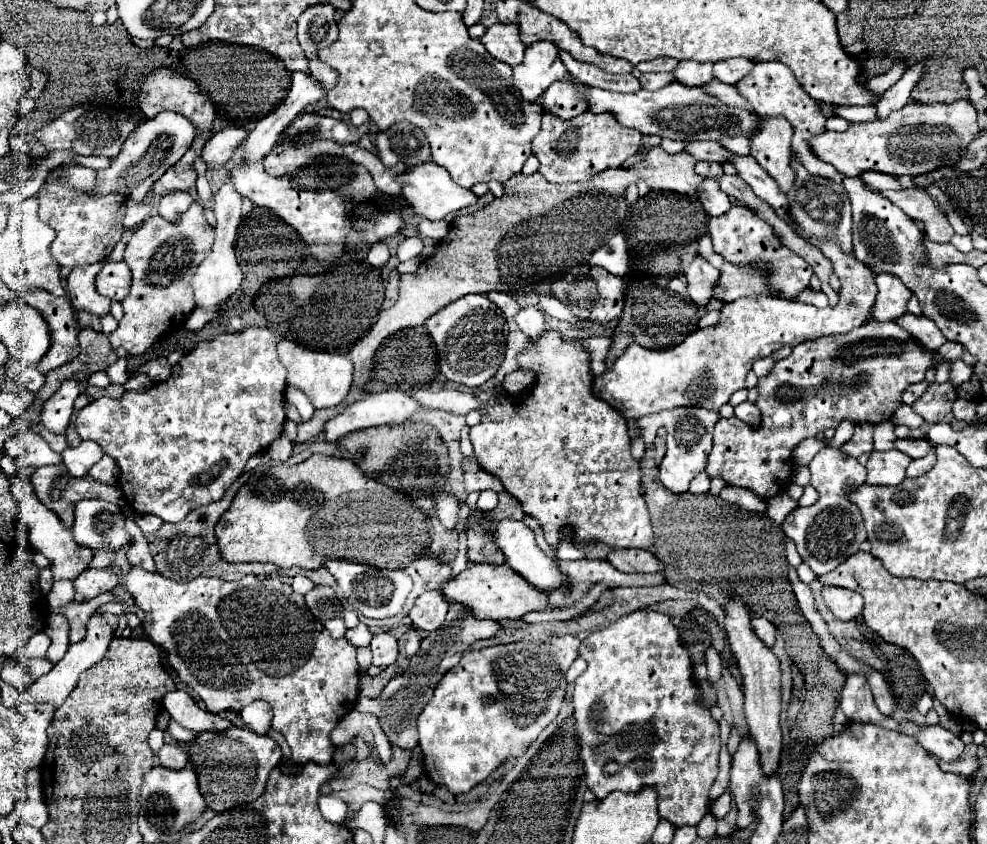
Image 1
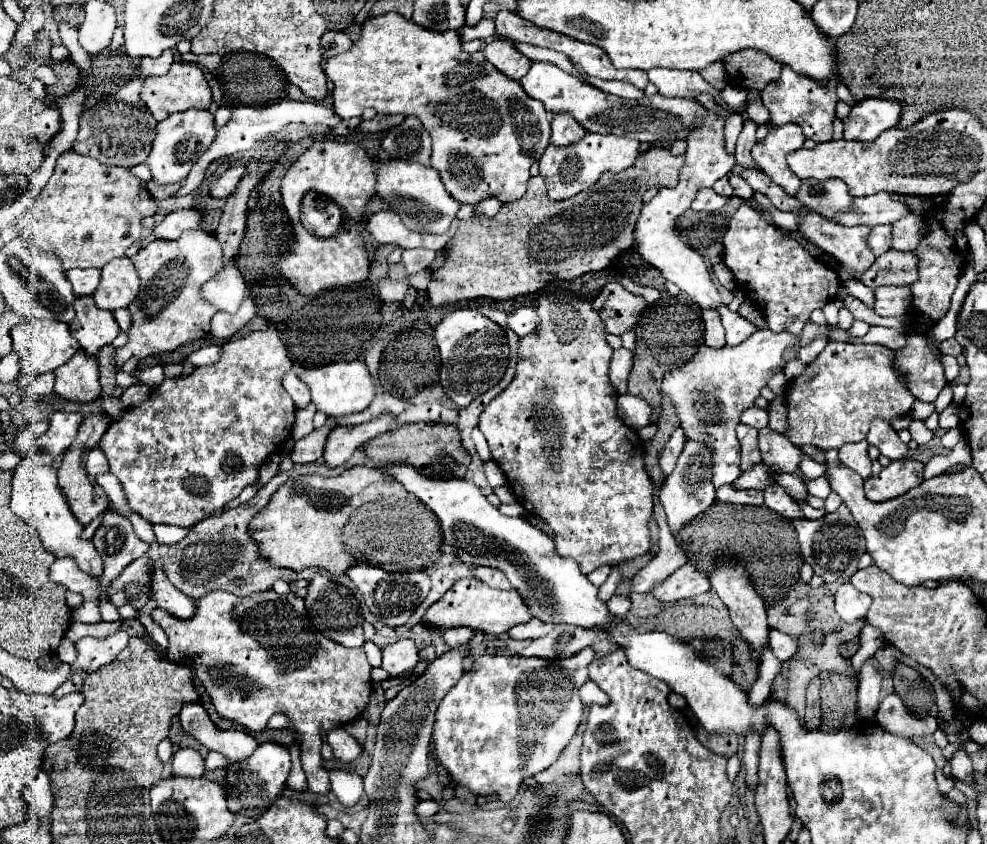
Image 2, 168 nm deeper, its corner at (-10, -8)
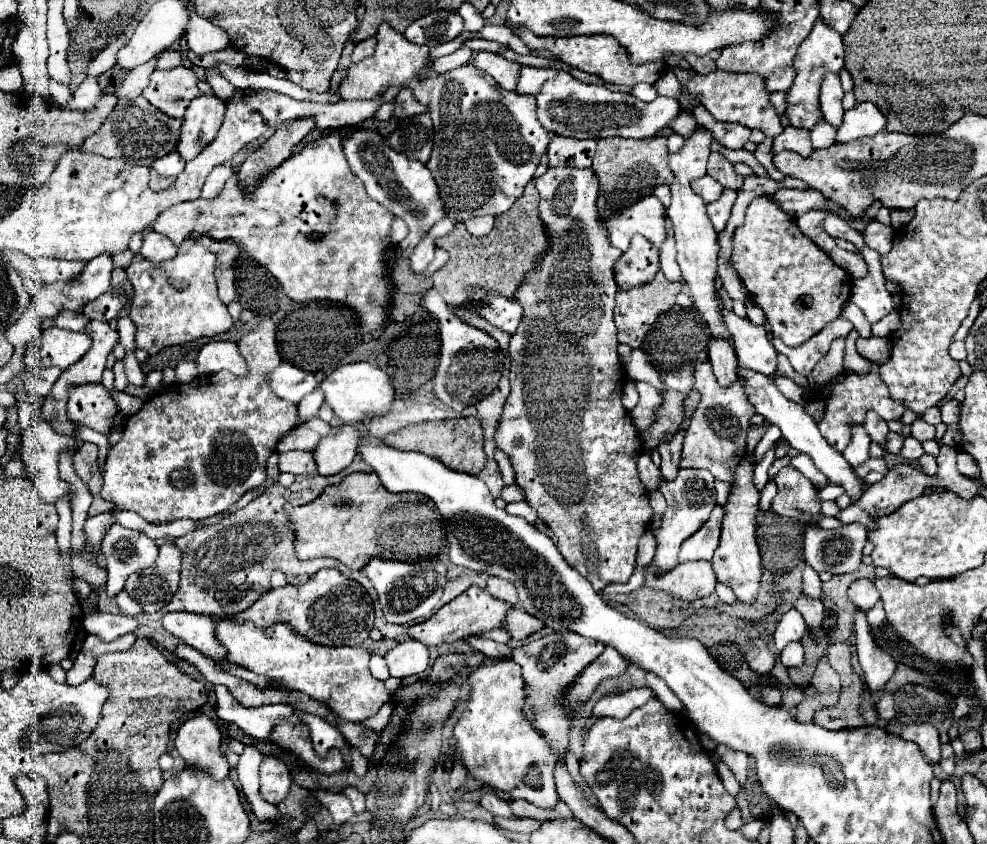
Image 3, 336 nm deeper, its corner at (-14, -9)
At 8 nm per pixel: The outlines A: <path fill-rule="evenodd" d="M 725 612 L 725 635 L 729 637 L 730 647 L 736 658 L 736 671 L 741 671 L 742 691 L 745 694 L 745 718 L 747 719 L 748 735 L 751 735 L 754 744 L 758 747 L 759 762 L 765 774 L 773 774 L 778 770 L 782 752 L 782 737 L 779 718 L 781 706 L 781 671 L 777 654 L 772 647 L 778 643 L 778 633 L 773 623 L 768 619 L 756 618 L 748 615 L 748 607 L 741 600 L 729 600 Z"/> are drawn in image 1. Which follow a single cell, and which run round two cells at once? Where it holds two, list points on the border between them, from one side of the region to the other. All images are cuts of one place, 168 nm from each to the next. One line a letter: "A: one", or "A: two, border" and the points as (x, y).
A: two, border (752, 617), (749, 622), (750, 627), (756, 636), (771, 648)

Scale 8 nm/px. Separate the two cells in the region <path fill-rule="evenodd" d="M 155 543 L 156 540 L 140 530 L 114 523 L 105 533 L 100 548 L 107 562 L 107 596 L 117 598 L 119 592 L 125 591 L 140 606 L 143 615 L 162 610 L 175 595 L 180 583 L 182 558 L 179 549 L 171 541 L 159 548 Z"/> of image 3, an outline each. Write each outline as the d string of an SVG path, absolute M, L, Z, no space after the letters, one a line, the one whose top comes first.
M114 523L105 533L100 550L107 562L105 592L117 598L130 574L154 564L159 554L156 540L140 530Z
M169 541L159 547L154 564L128 576L123 591L140 606L143 615L158 612L179 587L181 564L179 549Z

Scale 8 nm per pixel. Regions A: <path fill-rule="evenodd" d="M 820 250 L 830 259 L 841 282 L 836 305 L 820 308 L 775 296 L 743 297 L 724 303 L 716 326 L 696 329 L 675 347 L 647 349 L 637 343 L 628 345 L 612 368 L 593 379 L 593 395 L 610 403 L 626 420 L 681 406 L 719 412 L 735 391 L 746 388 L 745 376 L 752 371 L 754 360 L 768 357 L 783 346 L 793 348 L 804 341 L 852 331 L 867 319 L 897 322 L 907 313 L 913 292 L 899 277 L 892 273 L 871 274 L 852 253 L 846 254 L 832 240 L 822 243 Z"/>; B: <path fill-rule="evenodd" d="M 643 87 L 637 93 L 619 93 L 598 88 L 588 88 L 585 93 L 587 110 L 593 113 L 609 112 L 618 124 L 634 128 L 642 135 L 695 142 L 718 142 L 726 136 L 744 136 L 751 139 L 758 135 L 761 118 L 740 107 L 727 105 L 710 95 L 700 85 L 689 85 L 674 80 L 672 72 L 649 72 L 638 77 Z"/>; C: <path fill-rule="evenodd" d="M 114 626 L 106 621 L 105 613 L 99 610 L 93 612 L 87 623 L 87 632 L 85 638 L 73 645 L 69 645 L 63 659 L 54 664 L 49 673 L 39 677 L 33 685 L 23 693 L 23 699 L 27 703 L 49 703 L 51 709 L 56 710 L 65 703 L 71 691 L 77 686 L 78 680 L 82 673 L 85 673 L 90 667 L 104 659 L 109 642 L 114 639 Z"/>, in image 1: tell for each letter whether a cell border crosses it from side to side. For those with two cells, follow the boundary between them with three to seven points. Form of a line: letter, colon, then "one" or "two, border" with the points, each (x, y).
A: two, border (874, 275), (877, 292), (873, 300), (872, 318)
B: two, border (674, 80), (657, 90), (643, 89)
C: one

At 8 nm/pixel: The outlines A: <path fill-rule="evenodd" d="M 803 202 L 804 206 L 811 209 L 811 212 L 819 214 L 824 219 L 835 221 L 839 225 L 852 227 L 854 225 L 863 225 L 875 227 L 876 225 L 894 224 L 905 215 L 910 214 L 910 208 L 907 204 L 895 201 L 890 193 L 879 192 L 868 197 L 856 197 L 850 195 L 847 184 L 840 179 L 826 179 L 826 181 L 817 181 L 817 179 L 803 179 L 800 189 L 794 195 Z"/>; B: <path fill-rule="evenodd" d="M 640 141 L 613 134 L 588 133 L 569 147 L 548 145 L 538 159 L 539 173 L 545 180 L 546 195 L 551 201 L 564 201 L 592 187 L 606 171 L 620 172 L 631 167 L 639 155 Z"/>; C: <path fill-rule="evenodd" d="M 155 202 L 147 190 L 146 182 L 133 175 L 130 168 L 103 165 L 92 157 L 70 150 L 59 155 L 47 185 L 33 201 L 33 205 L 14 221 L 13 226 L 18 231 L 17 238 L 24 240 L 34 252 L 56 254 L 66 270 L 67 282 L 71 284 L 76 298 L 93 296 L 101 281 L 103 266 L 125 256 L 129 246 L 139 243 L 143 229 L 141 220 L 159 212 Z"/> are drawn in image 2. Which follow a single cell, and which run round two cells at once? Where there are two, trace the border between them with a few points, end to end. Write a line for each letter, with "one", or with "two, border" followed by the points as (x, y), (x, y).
A: two, border (854, 198), (846, 210), (840, 211), (831, 219)
B: one
C: two, border (101, 269), (89, 266), (84, 268), (73, 267), (66, 270)

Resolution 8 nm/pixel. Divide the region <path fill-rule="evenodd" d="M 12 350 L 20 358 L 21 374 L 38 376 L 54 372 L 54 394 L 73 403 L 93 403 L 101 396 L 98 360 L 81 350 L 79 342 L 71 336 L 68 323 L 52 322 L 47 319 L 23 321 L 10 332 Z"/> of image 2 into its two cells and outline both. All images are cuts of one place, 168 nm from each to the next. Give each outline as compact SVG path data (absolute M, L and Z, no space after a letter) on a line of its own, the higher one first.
M35 319L34 321L23 321L17 324L10 332L12 339L12 350L18 353L20 358L21 374L38 376L50 374L63 366L66 361L74 358L81 350L79 342L71 336L68 323L52 322L47 319Z
M79 350L74 358L66 361L65 364L54 371L56 377L54 383L54 394L59 398L66 399L73 403L93 403L101 396L100 374L98 370L98 360L84 354Z

